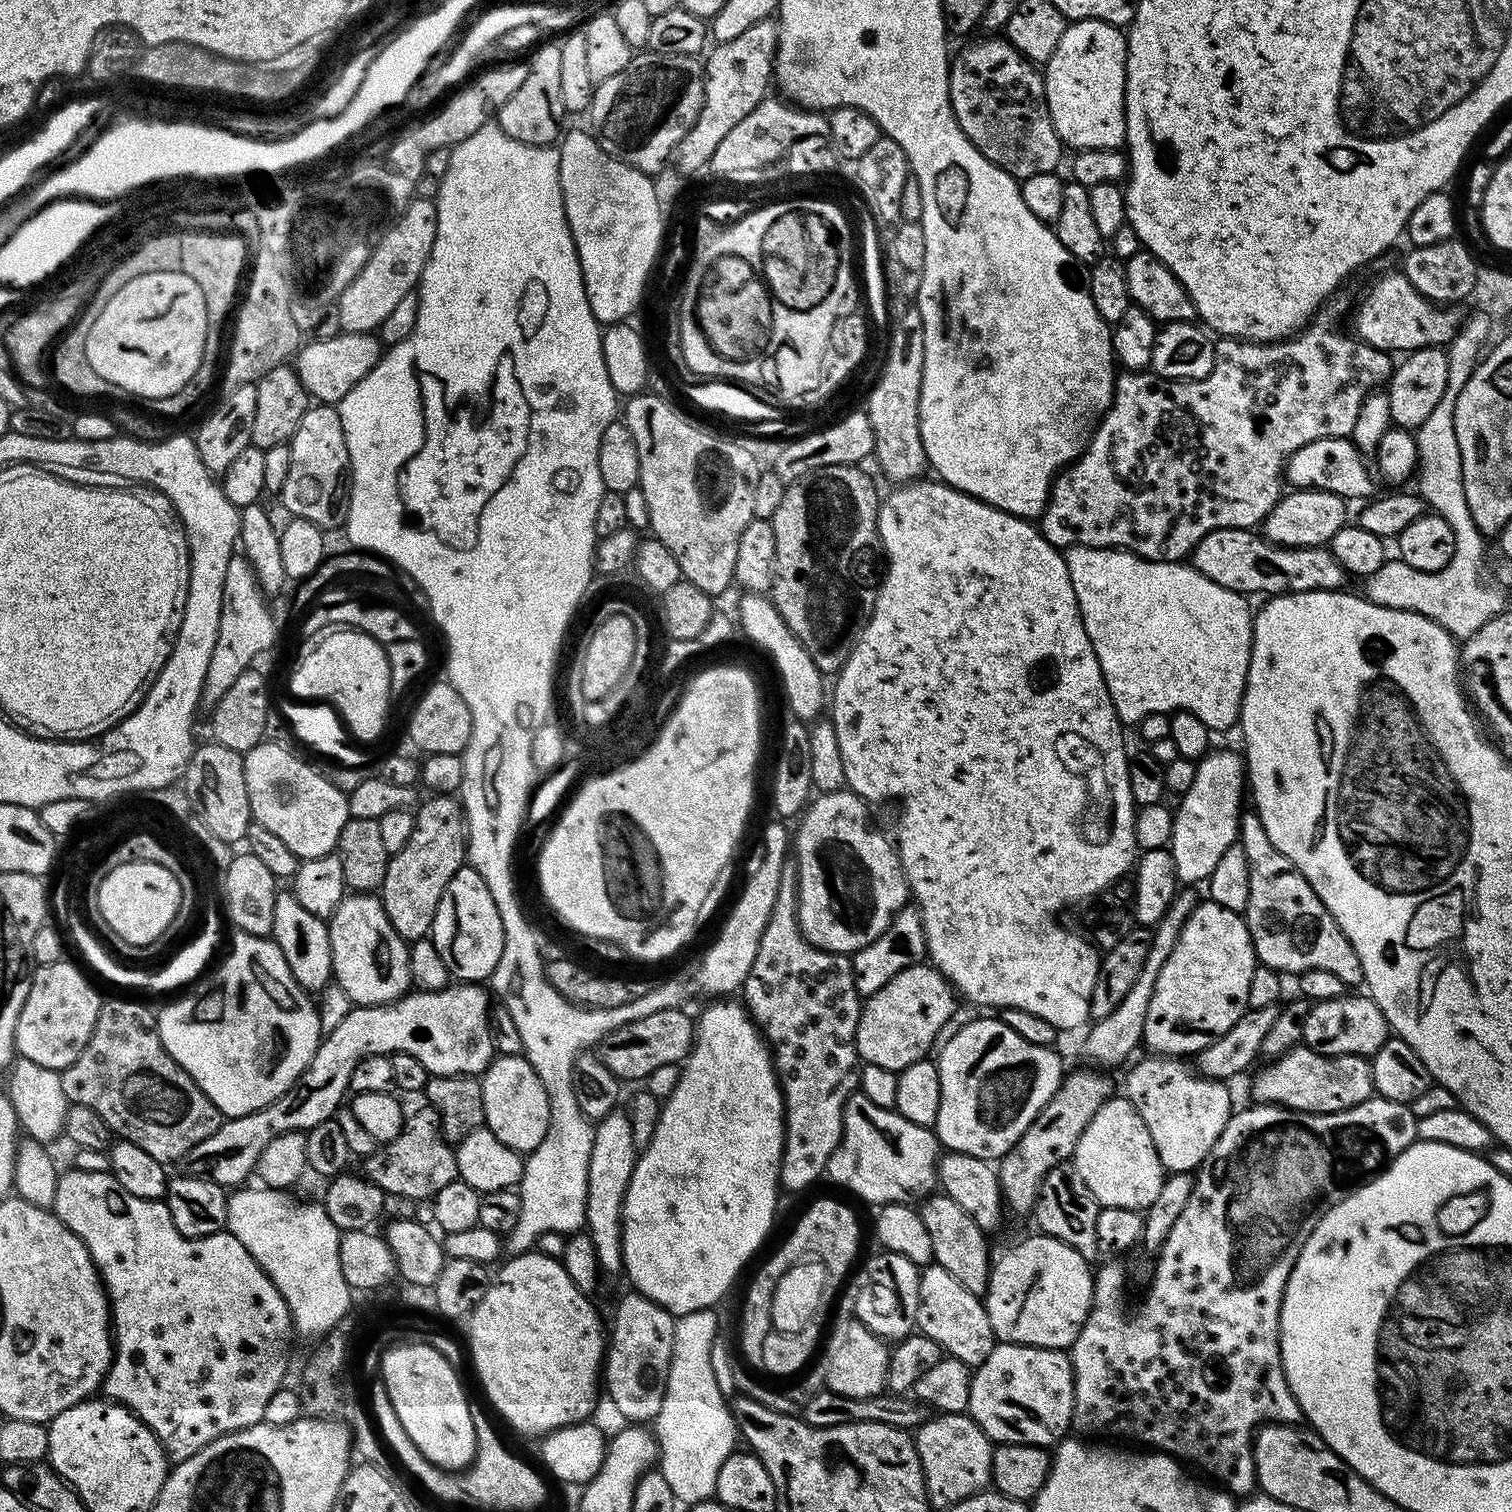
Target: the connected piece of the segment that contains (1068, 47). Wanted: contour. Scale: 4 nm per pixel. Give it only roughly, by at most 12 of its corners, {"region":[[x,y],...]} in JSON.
{"region":[[1065,27],[1044,73],[1061,145],[1119,149],[1128,41]]}

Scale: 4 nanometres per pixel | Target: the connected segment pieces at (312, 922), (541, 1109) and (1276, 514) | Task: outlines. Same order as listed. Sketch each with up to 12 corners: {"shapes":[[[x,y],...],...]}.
{"shapes":[[[290,890],[276,893],[271,939],[309,994],[332,980],[330,934]],[[523,1055],[483,1073],[484,1123],[515,1152],[546,1138],[550,1102]],[[1338,494],[1281,495],[1262,535],[1287,548],[1331,545],[1349,519]]]}

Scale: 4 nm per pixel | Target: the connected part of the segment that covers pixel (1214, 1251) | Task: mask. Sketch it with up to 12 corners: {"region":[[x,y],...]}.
{"region":[[1233,1111],[1140,1309],[1094,1272],[1071,1426],[1258,1488],[1314,1226],[1418,1140]]}

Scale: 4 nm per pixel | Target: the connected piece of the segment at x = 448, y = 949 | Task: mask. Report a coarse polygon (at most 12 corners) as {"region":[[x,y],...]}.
{"region":[[482,874],[450,878],[430,939],[449,977],[491,978],[504,931]]}

